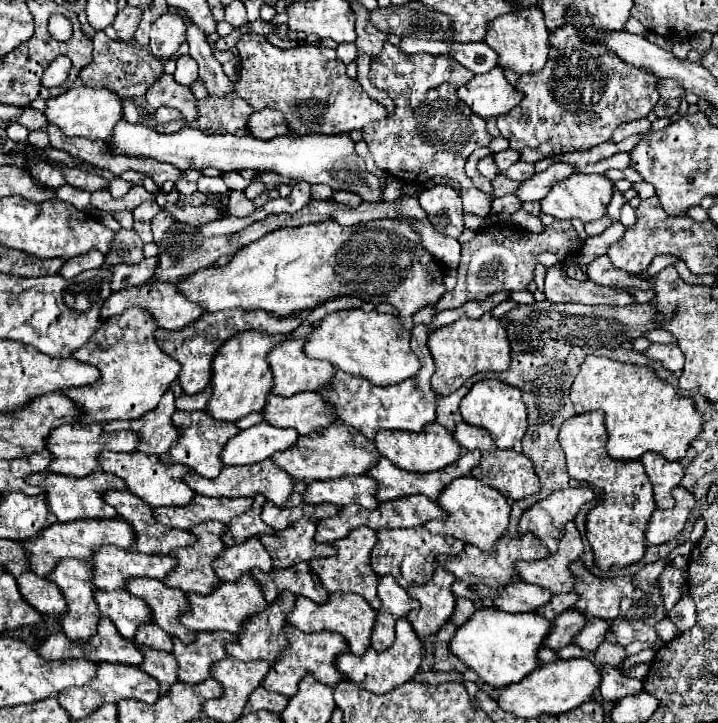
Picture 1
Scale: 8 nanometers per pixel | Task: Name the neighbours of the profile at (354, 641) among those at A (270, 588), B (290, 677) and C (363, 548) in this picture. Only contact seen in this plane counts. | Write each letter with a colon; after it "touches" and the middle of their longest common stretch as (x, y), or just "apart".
A: touches (314, 600)
B: touches (322, 631)
C: touches (356, 594)

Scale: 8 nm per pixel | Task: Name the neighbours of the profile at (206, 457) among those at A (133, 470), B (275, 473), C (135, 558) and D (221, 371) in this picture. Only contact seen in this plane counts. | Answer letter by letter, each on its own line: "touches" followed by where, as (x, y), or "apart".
A: touches (174, 463)
B: touches (207, 476)
C: apart
D: touches (217, 418)

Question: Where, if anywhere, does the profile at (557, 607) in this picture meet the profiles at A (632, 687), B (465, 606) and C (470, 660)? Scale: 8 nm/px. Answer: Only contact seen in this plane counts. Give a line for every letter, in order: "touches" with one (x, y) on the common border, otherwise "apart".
A: apart
B: apart
C: touches (543, 616)

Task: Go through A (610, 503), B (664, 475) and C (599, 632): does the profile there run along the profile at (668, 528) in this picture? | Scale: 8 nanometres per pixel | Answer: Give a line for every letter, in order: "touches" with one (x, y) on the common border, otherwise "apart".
A: touches (646, 527)
B: touches (673, 497)
C: apart

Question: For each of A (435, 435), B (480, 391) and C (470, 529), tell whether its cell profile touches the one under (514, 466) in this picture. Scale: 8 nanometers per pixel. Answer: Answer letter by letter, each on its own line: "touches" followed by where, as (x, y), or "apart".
A: touches (456, 441)
B: touches (490, 435)
C: touches (492, 487)

